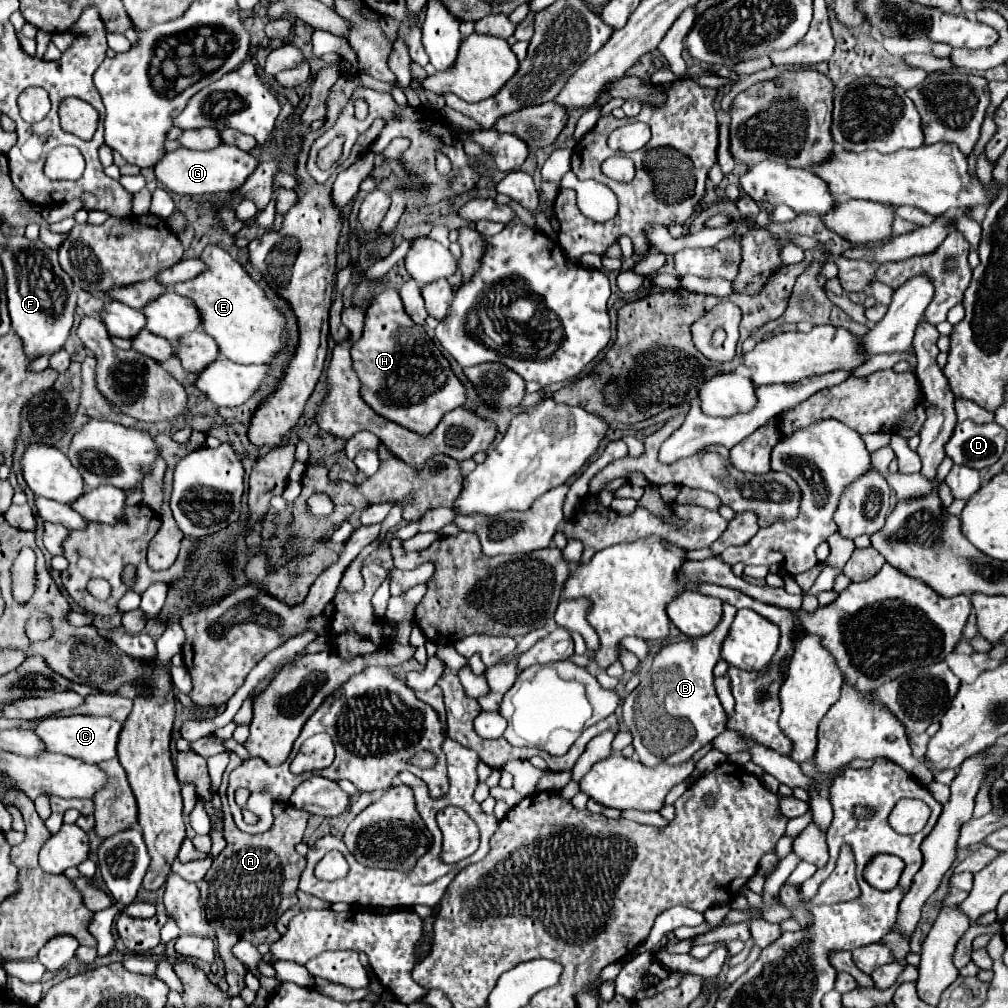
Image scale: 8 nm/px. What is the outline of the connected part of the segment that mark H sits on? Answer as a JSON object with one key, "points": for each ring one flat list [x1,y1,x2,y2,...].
{"points":[[386,288,374,296,368,306,364,334,352,350,352,370,362,382,362,400,376,414,400,422,400,426,418,434,428,434,448,410,466,402,462,382,454,376,448,360,428,338,424,328,410,320,396,288]]}

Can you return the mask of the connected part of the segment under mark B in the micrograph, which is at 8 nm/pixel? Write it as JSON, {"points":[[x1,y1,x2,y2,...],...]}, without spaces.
{"points":[[724,604,724,618,710,636,664,646,654,656,648,674,624,698,622,722,632,732,632,746,644,766,654,768,658,764,682,764,726,730,728,716,716,696,712,670,720,660,722,642,730,632,734,614,736,608]]}

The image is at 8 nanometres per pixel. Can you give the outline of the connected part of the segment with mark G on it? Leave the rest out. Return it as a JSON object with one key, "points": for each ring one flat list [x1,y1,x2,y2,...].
{"points":[[222,144,218,150,210,150,210,152,194,152,188,148,168,152,166,158,162,158,154,166,154,172,156,172,158,182,168,192,196,198,196,196,204,196,204,194,232,192,234,188,238,188,246,182,246,178,254,172,256,166,258,166,258,160,252,158,248,152,240,150,238,146]]}

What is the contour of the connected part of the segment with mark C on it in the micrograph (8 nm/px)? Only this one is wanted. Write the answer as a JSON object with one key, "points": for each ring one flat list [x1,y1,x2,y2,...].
{"points":[[52,716,38,724,36,734,46,742,48,752,66,754,72,758,86,758,86,762,104,762,118,756,116,744,122,732,122,724,112,718,98,716]]}

